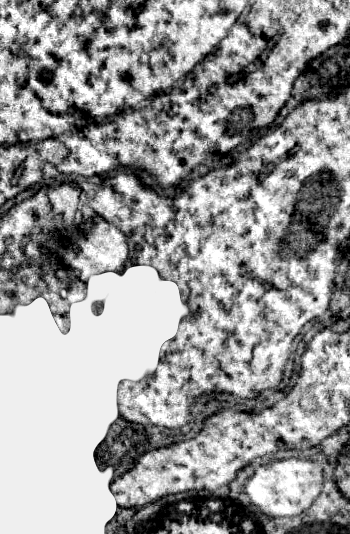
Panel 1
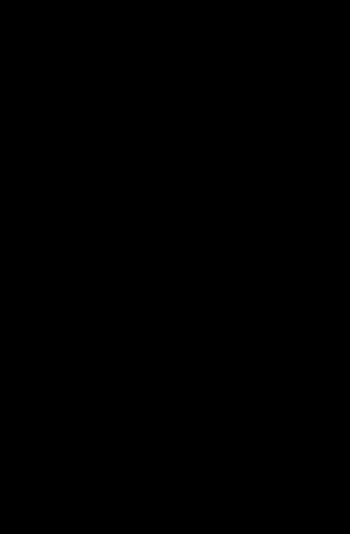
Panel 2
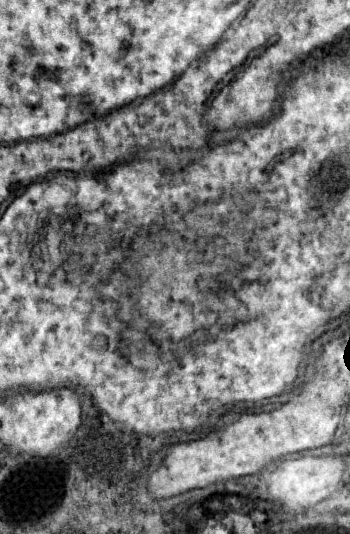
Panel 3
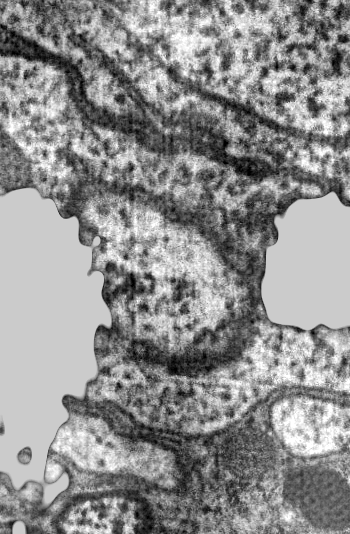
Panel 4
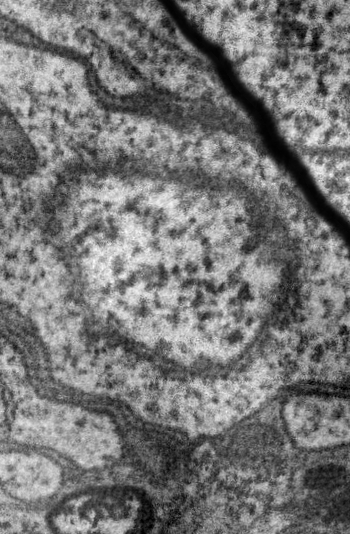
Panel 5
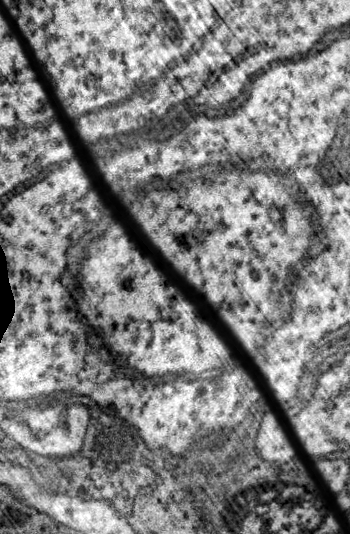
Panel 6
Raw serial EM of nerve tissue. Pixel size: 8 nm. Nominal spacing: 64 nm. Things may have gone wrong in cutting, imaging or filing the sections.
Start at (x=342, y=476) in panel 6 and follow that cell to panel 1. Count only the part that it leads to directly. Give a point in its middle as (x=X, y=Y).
(x=284, y=488)

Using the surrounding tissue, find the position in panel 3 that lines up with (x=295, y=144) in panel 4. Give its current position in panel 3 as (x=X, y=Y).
(x=54, y=144)

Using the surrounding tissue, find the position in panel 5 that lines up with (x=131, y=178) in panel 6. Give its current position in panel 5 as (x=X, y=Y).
(x=217, y=147)

